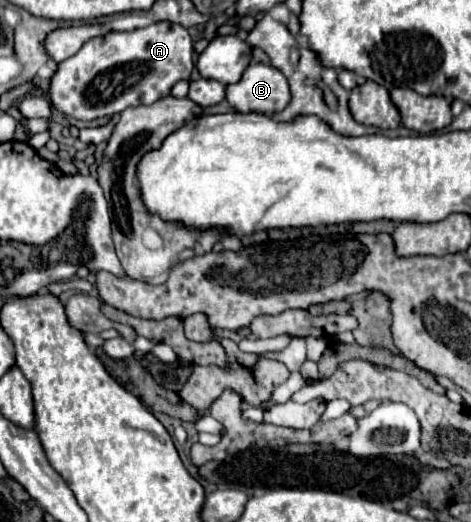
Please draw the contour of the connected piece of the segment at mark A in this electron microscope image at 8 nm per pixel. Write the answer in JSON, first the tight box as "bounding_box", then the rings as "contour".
{"bounding_box":[48,21,194,121],"contour":[[[158,21],[130,33],[94,37],[86,41],[76,55],[58,63],[48,85],[50,103],[56,111],[80,121],[116,115],[136,105],[152,105],[170,95],[174,83],[190,79],[194,69],[192,53],[188,31],[170,21]]]}

